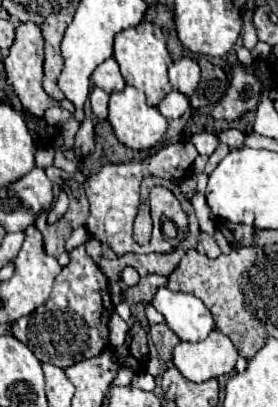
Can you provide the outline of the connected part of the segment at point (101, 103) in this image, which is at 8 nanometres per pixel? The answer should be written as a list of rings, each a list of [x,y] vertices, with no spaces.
[[[94,87],[90,93],[90,103],[92,103],[92,113],[98,119],[106,119],[108,117],[108,93]]]

